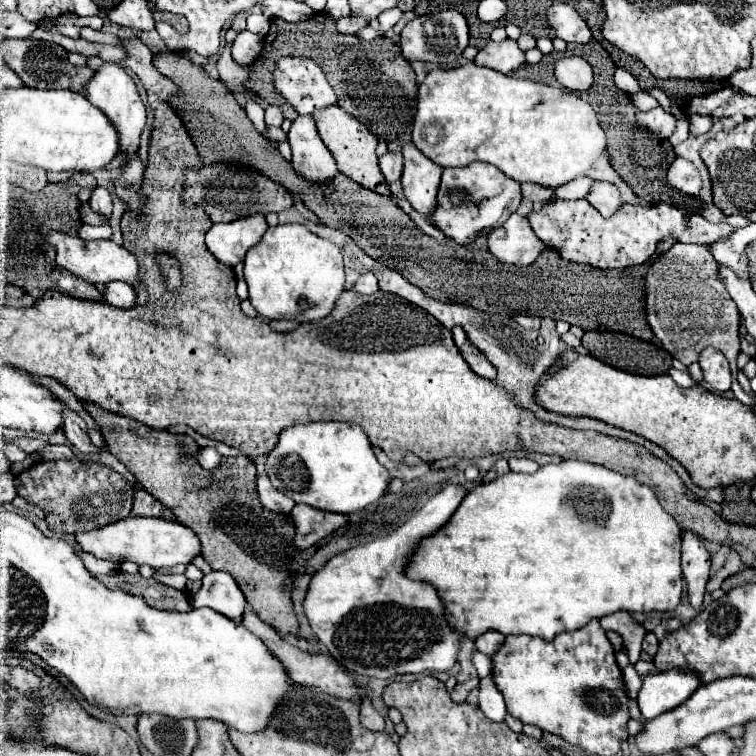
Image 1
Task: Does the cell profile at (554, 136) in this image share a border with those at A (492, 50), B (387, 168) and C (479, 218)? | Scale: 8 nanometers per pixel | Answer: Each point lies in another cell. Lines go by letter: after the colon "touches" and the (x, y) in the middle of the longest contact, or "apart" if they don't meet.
A: touches (491, 68)
B: touches (402, 165)
C: touches (465, 166)

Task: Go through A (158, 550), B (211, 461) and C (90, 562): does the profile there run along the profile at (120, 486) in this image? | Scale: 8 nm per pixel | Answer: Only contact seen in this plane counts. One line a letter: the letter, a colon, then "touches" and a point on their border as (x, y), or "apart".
A: touches (103, 526)
B: apart
C: apart

